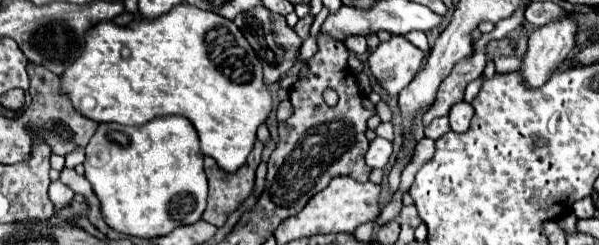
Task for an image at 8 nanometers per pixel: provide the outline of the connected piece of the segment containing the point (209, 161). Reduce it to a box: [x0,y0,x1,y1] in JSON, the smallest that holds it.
[203,139,263,227]

